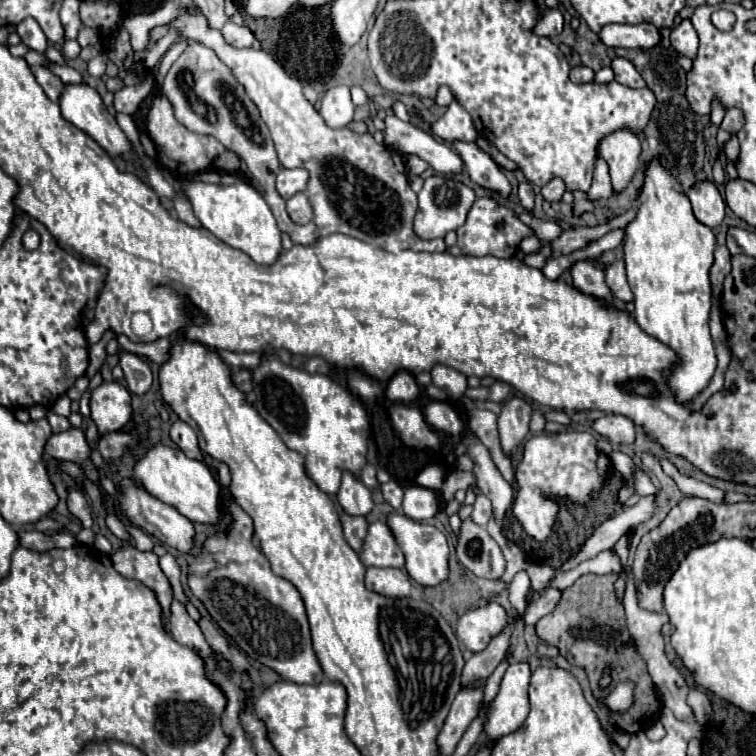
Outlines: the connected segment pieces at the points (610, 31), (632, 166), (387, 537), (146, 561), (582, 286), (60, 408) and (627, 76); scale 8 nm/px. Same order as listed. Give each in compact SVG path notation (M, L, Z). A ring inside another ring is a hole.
M607 24L601 32L599 38L605 46L611 48L653 48L659 40L661 34L653 24Z
M627 128L617 130L605 136L605 140L601 140L597 152L609 164L613 190L621 192L639 168L639 154L641 154L639 136L635 132L629 132Z
M385 522L369 524L369 532L359 552L359 558L367 568L369 566L375 566L375 568L403 568L405 566L405 556L401 548L397 548L397 540Z
M125 544L117 552L111 554L111 560L113 560L115 570L121 576L139 580L157 594L159 604L163 608L163 616L167 620L173 592L171 592L169 580L165 578L163 570L159 566L159 558L153 552L141 552L133 544Z
M579 260L571 266L573 286L585 294L593 294L597 298L603 298L607 302L613 300L611 290L605 284L603 270L599 270L591 260Z
M63 394L63 396L51 406L51 410L53 410L55 414L59 414L59 416L69 416L69 414L71 414L71 398L69 398L67 394Z
M613 58L611 68L615 72L615 80L619 84L625 84L629 88L645 88L645 80L641 78L641 74L635 70L635 66L627 60L627 58Z

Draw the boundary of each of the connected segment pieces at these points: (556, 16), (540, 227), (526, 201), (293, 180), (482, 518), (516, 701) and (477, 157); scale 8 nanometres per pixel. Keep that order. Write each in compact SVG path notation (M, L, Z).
M547 9L543 18L533 28L538 36L552 37L562 32L562 14L559 9Z
M527 212L520 213L517 216L523 223L534 230L535 235L541 241L552 241L563 233L563 229L555 222L536 218Z
M521 182L519 184L519 200L521 204L531 212L533 210L533 198L535 198L535 192L533 192L533 186L529 182Z
M283 168L277 174L277 192L281 194L283 200L289 200L293 194L303 192L307 182L309 182L309 172L305 172L305 168L293 168L293 170Z
M479 490L477 494L477 500L475 500L475 508L473 508L473 514L471 514L473 522L477 522L479 526L487 526L489 518L491 518L491 504L489 504L489 498Z
M515 662L507 668L501 680L499 694L491 702L491 710L485 724L485 734L491 740L499 740L501 736L515 732L525 722L529 714L529 676L531 670L527 662Z
M455 140L451 142L453 150L461 156L463 164L465 164L465 172L469 174L469 178L489 190L501 192L503 196L509 196L511 186L507 182L507 178L503 176L499 164L481 148L477 148L475 142L463 142L463 140Z

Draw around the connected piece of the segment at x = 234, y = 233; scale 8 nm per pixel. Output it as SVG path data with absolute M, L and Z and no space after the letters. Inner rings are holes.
M179 180L179 184L185 184L195 216L209 232L213 232L213 236L231 248L241 248L241 252L245 252L257 264L273 264L273 260L281 256L281 230L277 228L265 198L251 184L237 182L231 186L219 186L191 180Z

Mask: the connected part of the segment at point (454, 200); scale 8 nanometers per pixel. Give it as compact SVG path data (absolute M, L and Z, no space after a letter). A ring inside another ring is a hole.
M429 176L423 184L423 190L419 192L419 210L415 216L415 234L419 238L431 240L431 238L443 238L449 230L457 230L465 224L467 212L471 210L475 202L475 192L465 186L463 182L457 182L447 176Z

